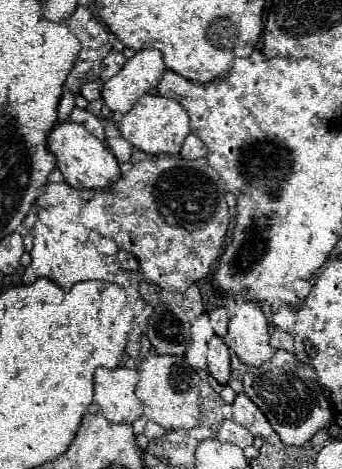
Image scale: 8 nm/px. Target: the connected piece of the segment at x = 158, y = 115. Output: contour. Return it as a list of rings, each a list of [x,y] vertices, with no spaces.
[[[144,94],[134,108],[122,118],[120,122],[122,136],[136,148],[150,152],[150,154],[178,154],[186,136],[190,134],[190,120],[188,114],[182,110],[182,106],[172,100],[158,94]]]

